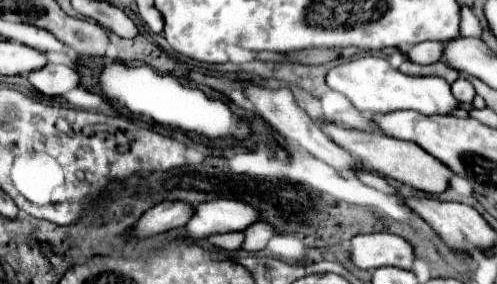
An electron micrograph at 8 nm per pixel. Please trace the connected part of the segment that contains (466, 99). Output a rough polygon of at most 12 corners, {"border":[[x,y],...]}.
{"border":[[462,77],[452,83],[454,97],[472,103],[476,95],[472,83]]}

